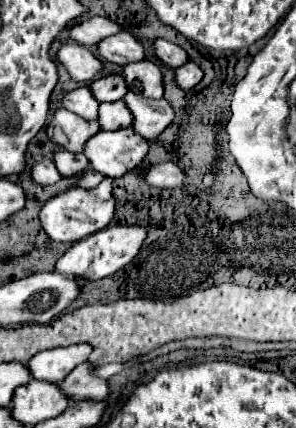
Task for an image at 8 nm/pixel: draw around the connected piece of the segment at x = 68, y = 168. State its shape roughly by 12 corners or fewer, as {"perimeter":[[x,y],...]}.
{"perimeter":[[57,151],[53,157],[63,177],[83,175],[89,161],[83,153]]}

